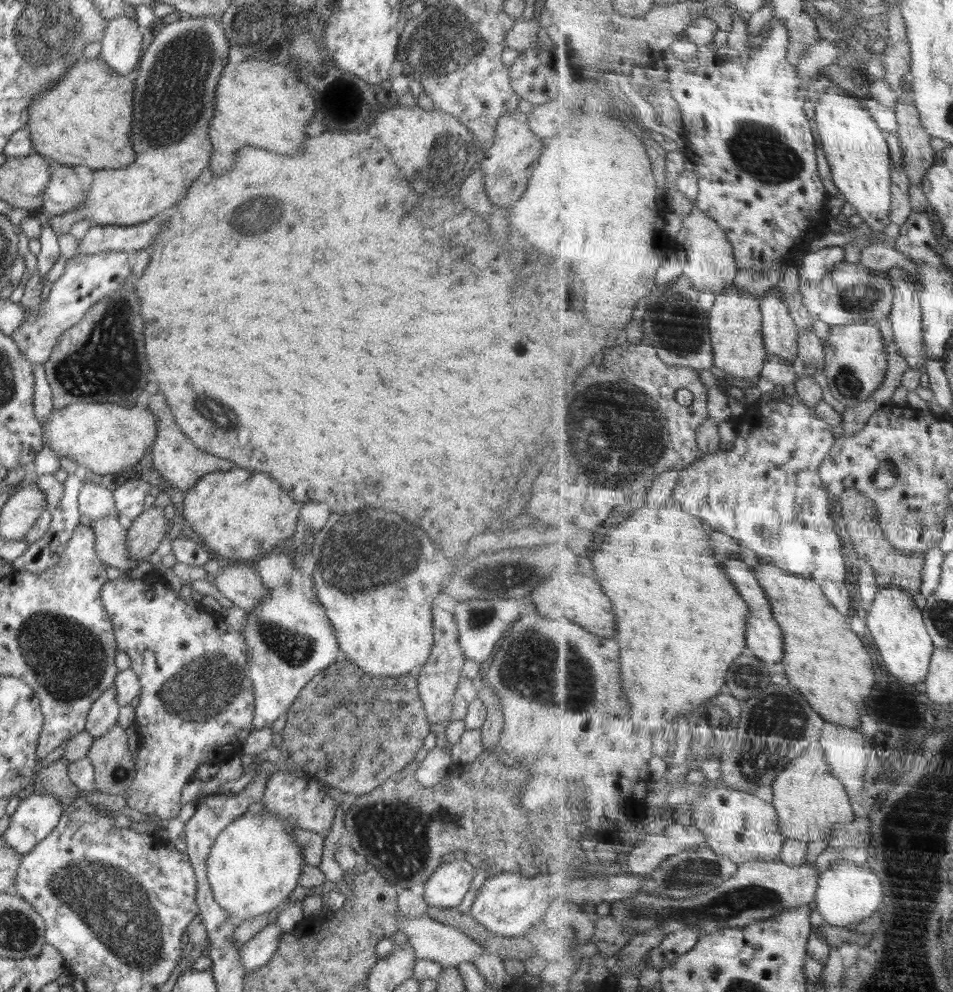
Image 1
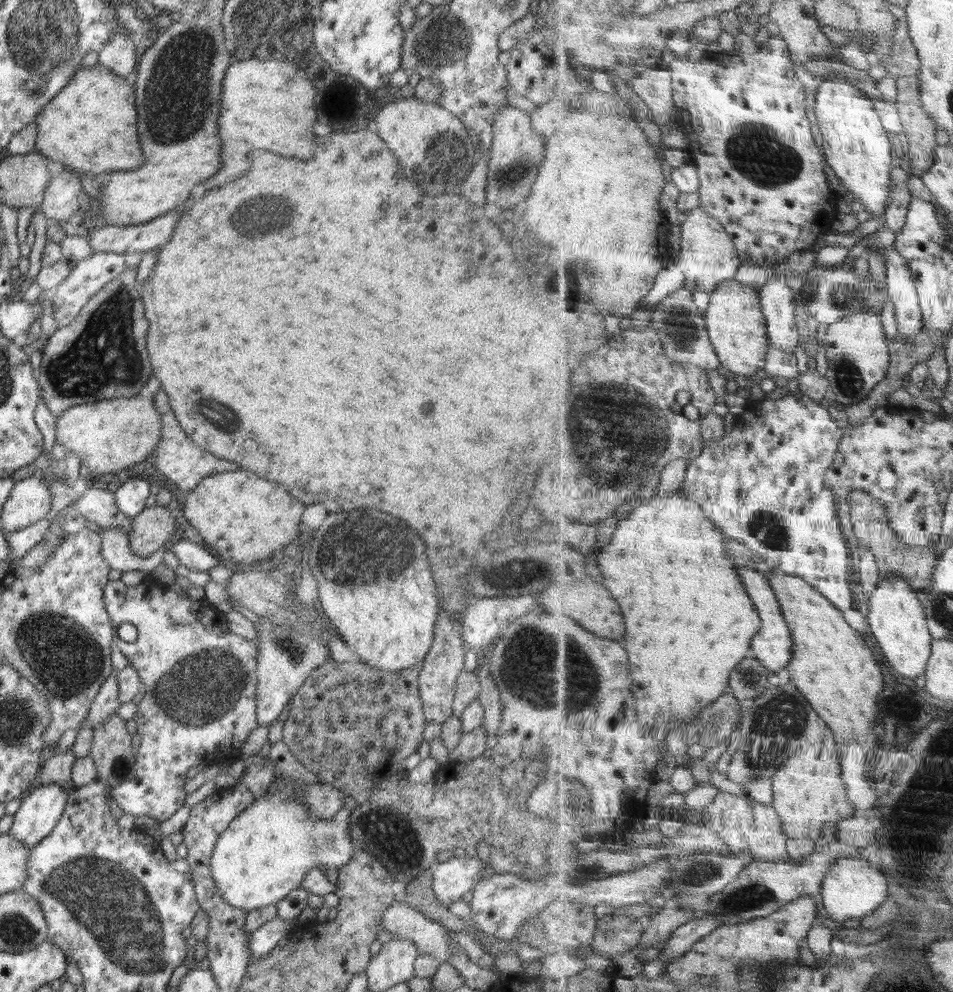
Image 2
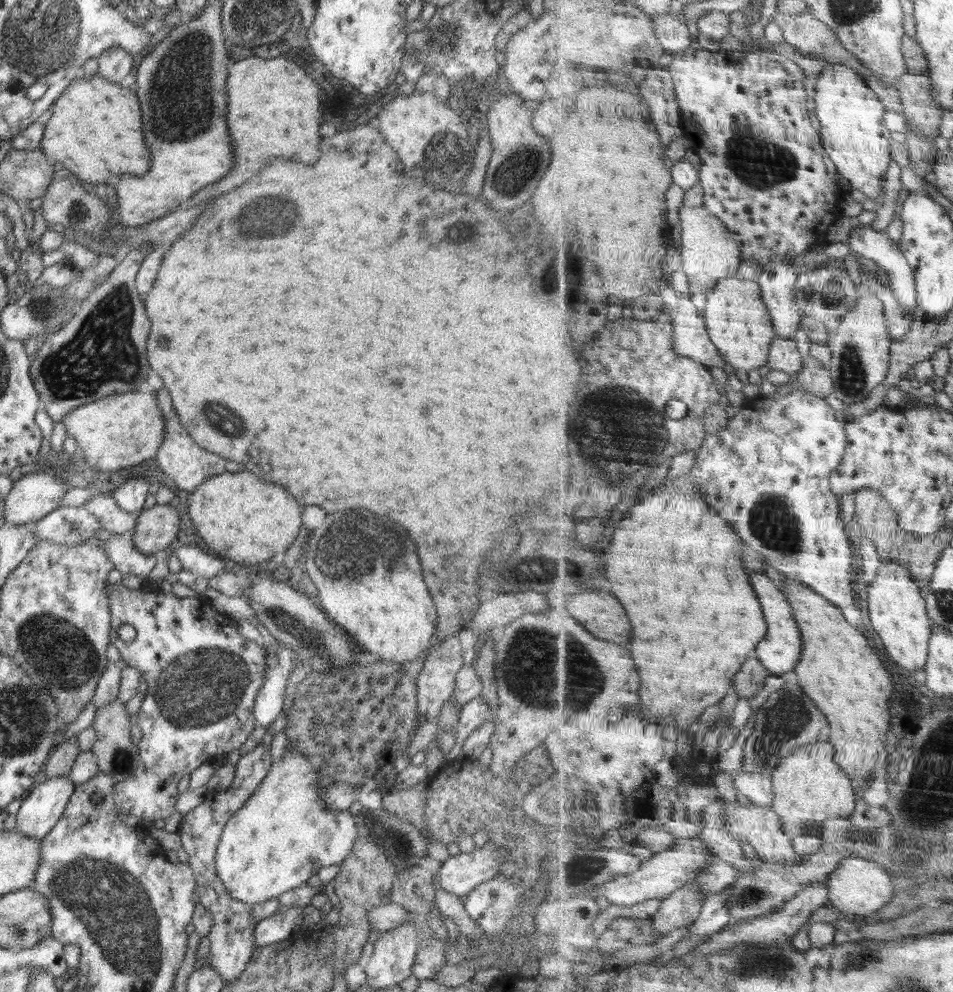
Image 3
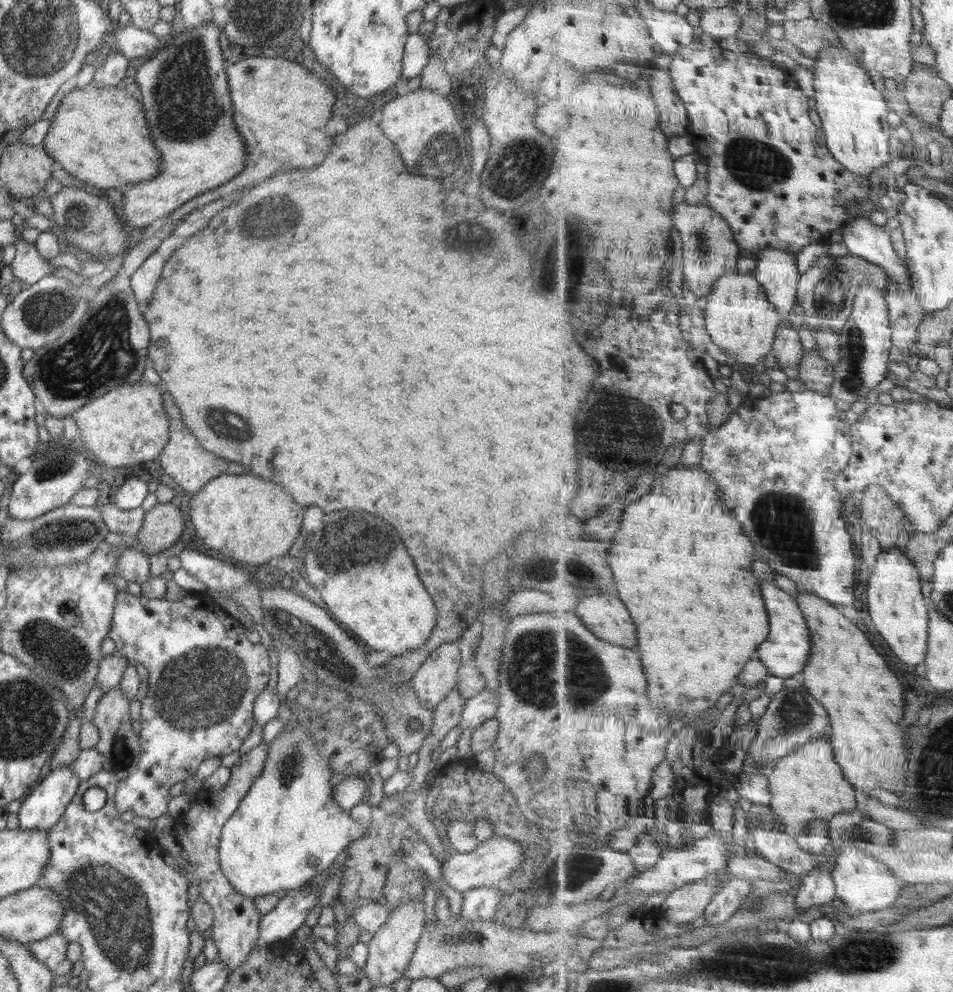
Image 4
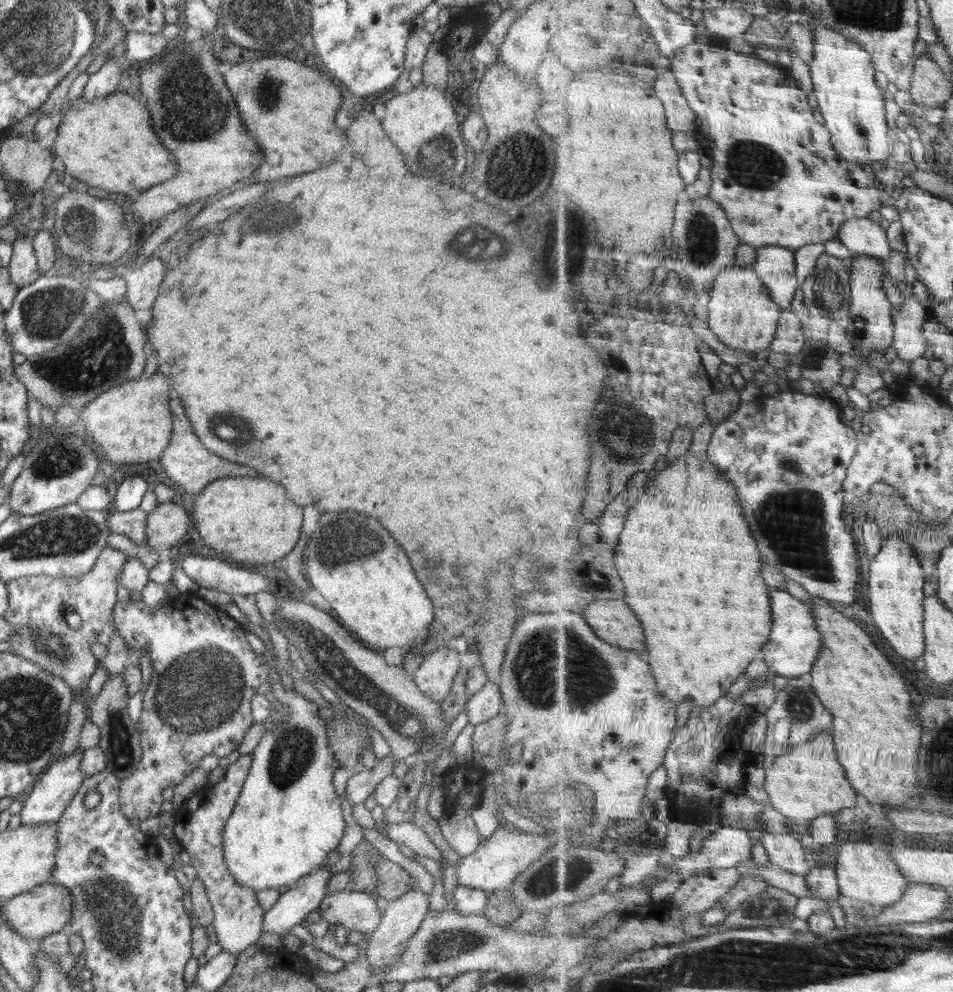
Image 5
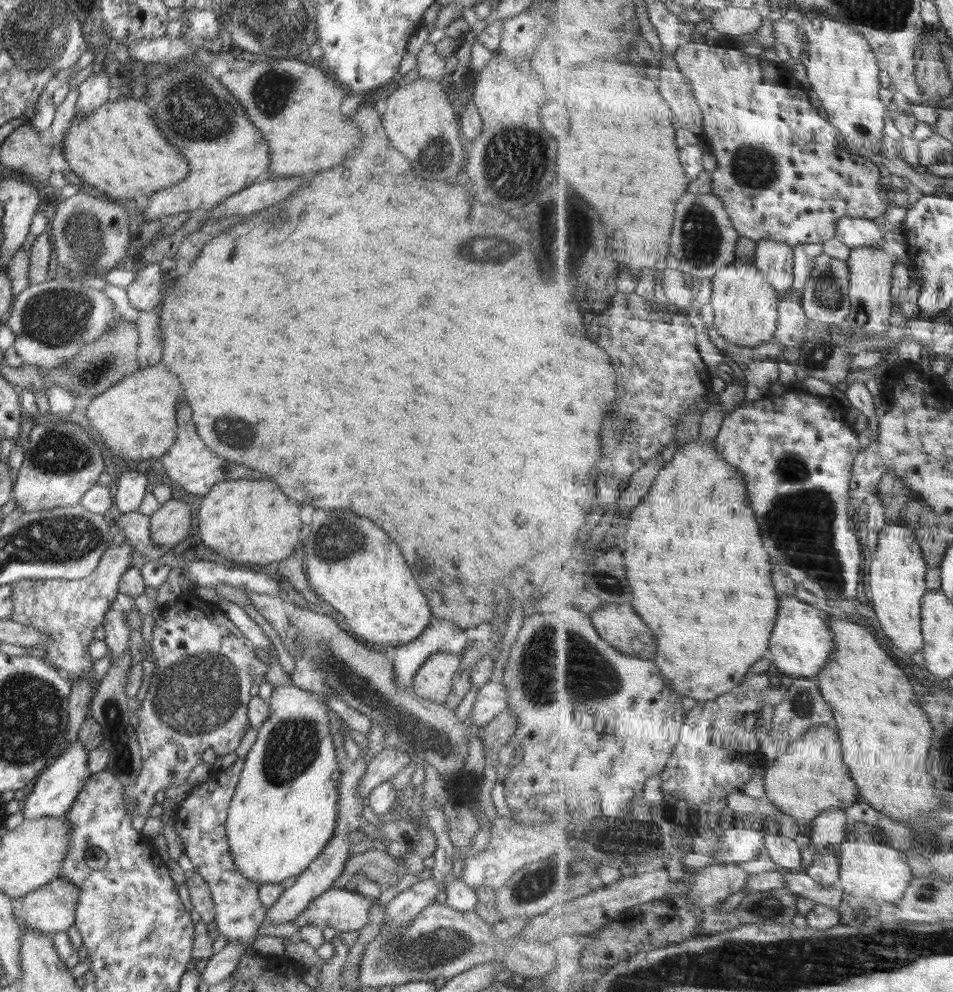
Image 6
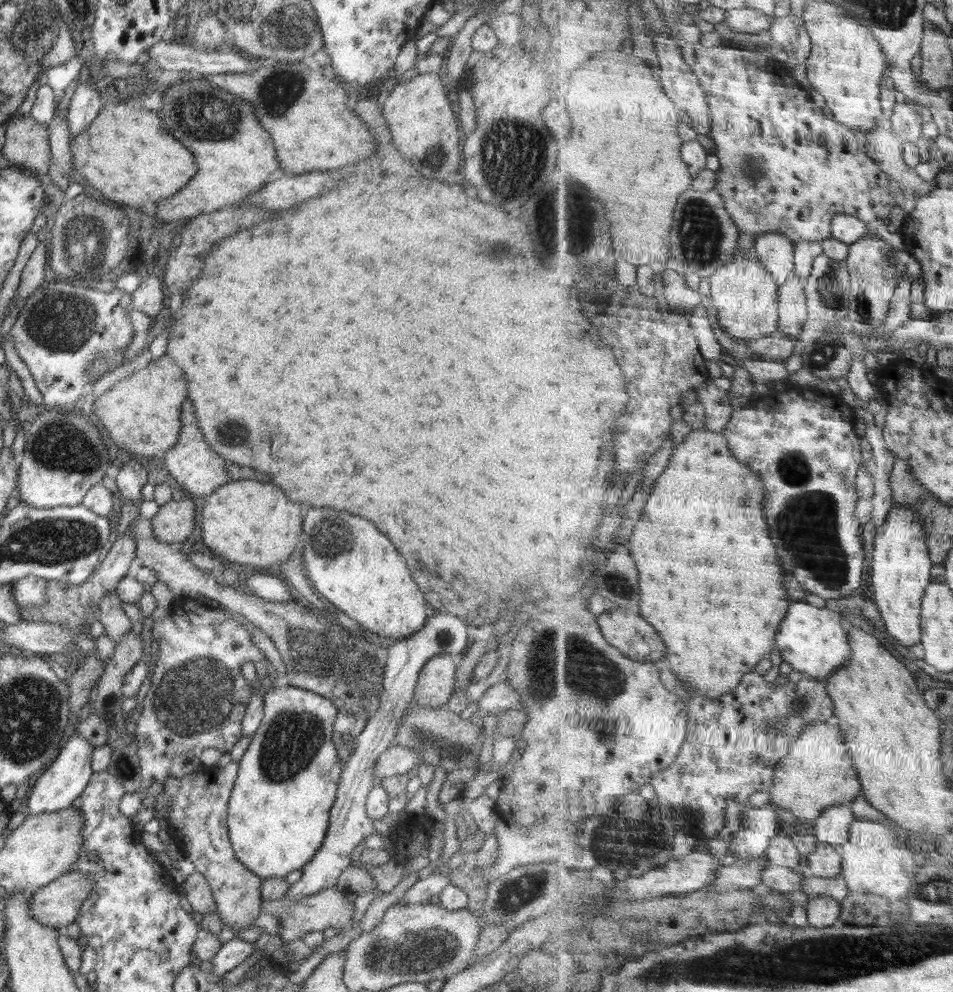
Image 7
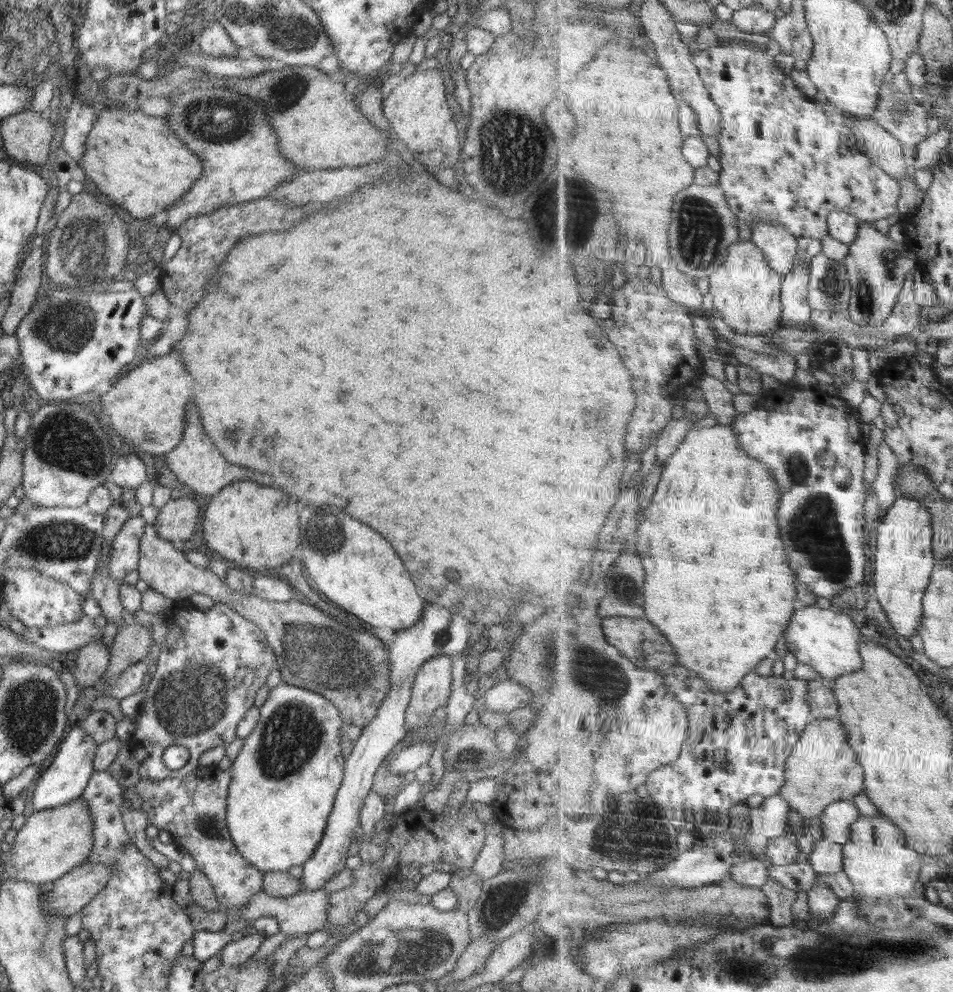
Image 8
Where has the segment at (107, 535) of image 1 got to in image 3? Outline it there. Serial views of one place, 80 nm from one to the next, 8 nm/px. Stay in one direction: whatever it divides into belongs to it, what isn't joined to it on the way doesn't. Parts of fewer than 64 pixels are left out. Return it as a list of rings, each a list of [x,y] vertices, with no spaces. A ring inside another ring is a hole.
[[[114,534],[106,539],[106,554],[122,575],[135,574],[138,578],[146,580],[156,566],[156,555],[143,555],[134,545],[133,541],[126,540],[121,534]]]

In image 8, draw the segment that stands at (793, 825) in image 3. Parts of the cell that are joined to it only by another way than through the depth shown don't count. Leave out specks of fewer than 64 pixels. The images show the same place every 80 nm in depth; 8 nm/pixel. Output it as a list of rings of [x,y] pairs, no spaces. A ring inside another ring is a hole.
[[[814,719],[789,758],[787,783],[780,795],[787,798],[806,821],[821,818],[831,804],[852,801],[865,790],[865,768],[856,750],[850,746],[848,734],[841,719]]]

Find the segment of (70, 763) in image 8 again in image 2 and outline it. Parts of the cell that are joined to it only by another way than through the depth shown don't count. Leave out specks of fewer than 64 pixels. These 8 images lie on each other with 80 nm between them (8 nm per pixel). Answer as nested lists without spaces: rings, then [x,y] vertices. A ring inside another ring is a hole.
[[[59,784],[34,785],[21,798],[21,805],[14,815],[9,835],[22,841],[29,849],[46,838],[60,820],[67,803],[67,792]]]

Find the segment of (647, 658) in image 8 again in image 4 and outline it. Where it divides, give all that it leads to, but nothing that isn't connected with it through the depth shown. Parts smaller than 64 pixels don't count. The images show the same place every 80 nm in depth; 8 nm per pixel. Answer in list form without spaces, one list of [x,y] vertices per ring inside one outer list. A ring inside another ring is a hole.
[[[610,594],[586,596],[581,598],[574,613],[602,640],[628,648],[638,646],[638,626],[620,598]]]

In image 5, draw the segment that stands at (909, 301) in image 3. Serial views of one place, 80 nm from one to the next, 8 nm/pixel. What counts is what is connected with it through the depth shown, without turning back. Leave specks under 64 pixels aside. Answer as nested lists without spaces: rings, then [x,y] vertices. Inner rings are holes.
[[[876,217],[849,220],[841,228],[839,238],[858,255],[864,254],[864,256],[872,256],[886,262],[892,254],[888,232]]]

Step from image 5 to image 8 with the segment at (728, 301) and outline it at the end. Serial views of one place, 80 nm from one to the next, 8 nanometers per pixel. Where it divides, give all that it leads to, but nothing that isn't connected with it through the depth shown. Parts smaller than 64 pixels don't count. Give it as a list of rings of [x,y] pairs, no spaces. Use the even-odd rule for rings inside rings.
[[[753,239],[738,241],[729,248],[728,260],[721,269],[710,277],[710,292],[714,296],[714,306],[723,320],[737,333],[769,336],[783,318],[783,283],[785,277],[778,272],[765,252]]]

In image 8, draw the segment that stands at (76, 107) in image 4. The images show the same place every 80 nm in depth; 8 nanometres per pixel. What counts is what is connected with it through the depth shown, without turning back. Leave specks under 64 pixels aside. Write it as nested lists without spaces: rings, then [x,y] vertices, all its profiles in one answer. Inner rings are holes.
[[[124,106],[106,107],[97,116],[84,143],[80,168],[84,170],[91,190],[106,194],[113,205],[123,207],[130,216],[140,220],[153,219],[154,214],[168,210],[192,188],[203,173],[201,160],[180,142],[165,119],[148,116],[135,107],[130,110]]]

